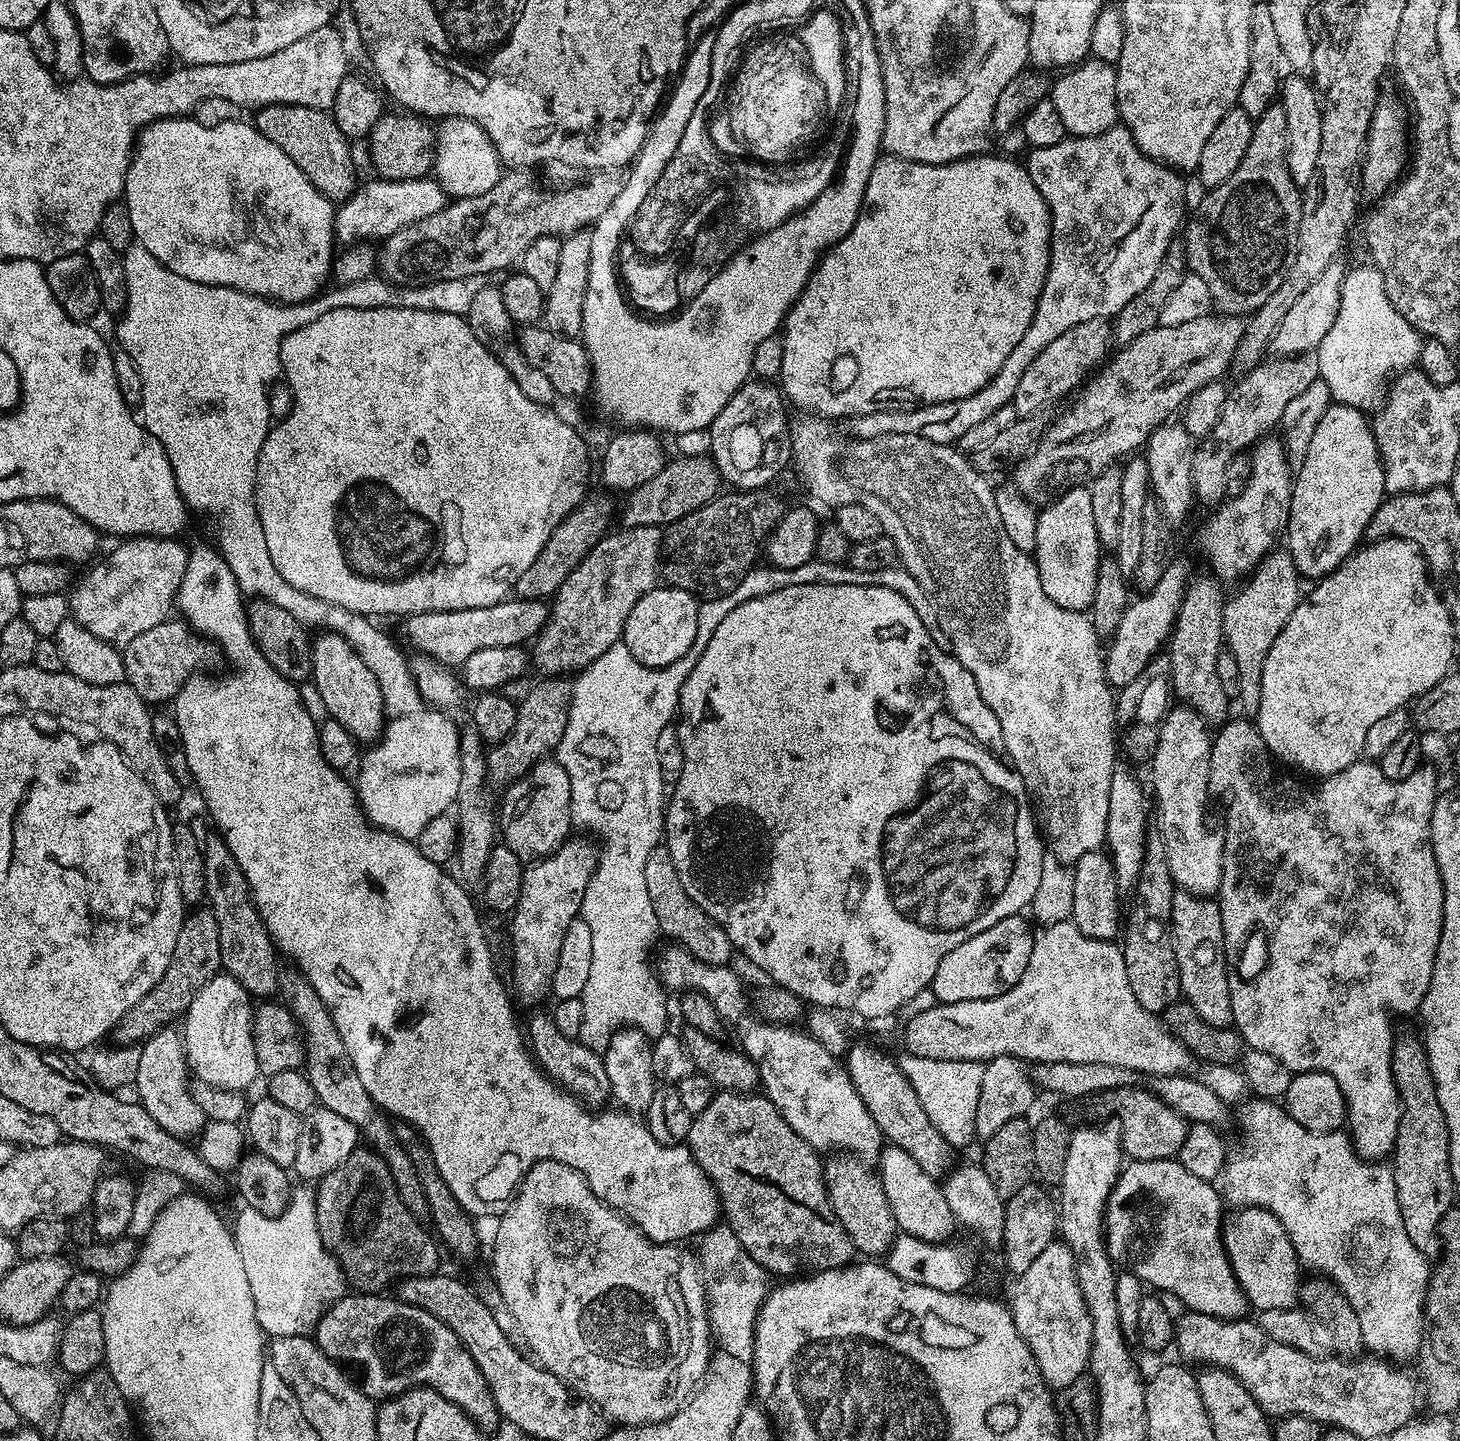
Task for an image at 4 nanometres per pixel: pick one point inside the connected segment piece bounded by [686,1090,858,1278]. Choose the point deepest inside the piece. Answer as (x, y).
(770, 1182)

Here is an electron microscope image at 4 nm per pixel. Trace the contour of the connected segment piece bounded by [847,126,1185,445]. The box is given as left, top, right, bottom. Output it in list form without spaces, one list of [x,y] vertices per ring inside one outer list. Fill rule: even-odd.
[[[1113,126],[1102,134],[1093,136],[1068,136],[1058,142],[1058,146],[1033,148],[1027,153],[1026,167],[1034,186],[1038,186],[1038,194],[1042,194],[1042,198],[1048,203],[1048,214],[1052,218],[1050,266],[1046,282],[1042,286],[1042,294],[1038,298],[1036,313],[1030,322],[1030,330],[1022,334],[1022,342],[1018,342],[1018,346],[1010,350],[1010,358],[1002,362],[1002,370],[998,370],[998,374],[994,374],[992,381],[982,386],[982,390],[966,398],[921,404],[903,412],[871,412],[853,416],[847,421],[847,431],[857,440],[878,438],[882,434],[914,434],[930,442],[955,445],[962,434],[970,430],[970,426],[986,422],[986,418],[990,418],[994,410],[1002,410],[1011,405],[1014,390],[1018,390],[1018,381],[1022,374],[1026,374],[1026,366],[1030,366],[1030,362],[1034,362],[1034,358],[1038,358],[1038,354],[1042,354],[1042,350],[1046,350],[1046,346],[1050,346],[1054,338],[1066,334],[1066,330],[1082,322],[1115,318],[1122,306],[1126,306],[1126,302],[1134,298],[1134,294],[1142,294],[1142,290],[1146,290],[1150,278],[1154,278],[1160,263],[1164,261],[1166,250],[1181,231],[1182,221],[1185,219],[1181,173],[1150,159],[1134,142],[1126,127]]]

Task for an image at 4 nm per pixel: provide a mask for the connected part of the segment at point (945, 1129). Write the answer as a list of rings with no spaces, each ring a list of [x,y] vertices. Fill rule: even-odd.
[[[911,1054],[905,1055],[905,1060],[899,1061],[900,1071],[910,1082],[910,1086],[914,1090],[914,1094],[918,1094],[918,1102],[922,1104],[922,1110],[926,1110],[926,1118],[932,1123],[935,1128],[942,1134],[942,1138],[953,1149],[959,1150],[964,1148],[971,1141],[973,1142],[976,1135],[976,1127],[974,1126],[974,1110],[978,1110],[978,1094],[982,1090],[982,1074],[984,1073],[984,1064],[979,1060],[935,1060],[934,1058],[926,1058],[925,1056],[914,1056]]]

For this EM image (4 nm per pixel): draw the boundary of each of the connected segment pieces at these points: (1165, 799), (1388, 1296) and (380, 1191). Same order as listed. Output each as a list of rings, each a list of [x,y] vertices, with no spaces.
[[[1187,706],[1173,707],[1164,718],[1164,726],[1160,729],[1160,737],[1150,761],[1152,788],[1156,791],[1156,812],[1160,815],[1158,832],[1167,838],[1166,851],[1172,882],[1177,889],[1201,898],[1212,898],[1219,893],[1224,870],[1223,835],[1219,831],[1211,832],[1204,821],[1210,797],[1208,783],[1213,741],[1207,730],[1193,709]]]
[[[1248,1098],[1239,1105],[1240,1111],[1240,1132],[1245,1136],[1245,1140],[1226,1156],[1226,1163],[1222,1173],[1223,1187],[1226,1189],[1226,1196],[1232,1200],[1236,1206],[1259,1206],[1268,1209],[1278,1218],[1278,1222],[1286,1230],[1288,1241],[1294,1246],[1296,1255],[1300,1257],[1305,1265],[1313,1264],[1317,1268],[1321,1277],[1327,1278],[1336,1285],[1336,1289],[1342,1293],[1348,1305],[1354,1310],[1358,1318],[1358,1326],[1362,1326],[1362,1338],[1364,1347],[1369,1353],[1380,1358],[1391,1358],[1396,1360],[1408,1360],[1417,1355],[1422,1343],[1422,1329],[1425,1327],[1424,1319],[1424,1296],[1428,1293],[1428,1277],[1430,1275],[1430,1264],[1427,1264],[1425,1253],[1410,1242],[1410,1234],[1406,1234],[1406,1226],[1402,1226],[1402,1214],[1398,1210],[1398,1198],[1396,1197],[1396,1187],[1391,1171],[1384,1166],[1373,1167],[1371,1163],[1365,1162],[1356,1155],[1356,1150],[1352,1146],[1349,1133],[1341,1130],[1338,1132],[1307,1132],[1294,1118],[1290,1118],[1287,1112],[1279,1103],[1263,1098]]]
[[[357,1146],[341,1164],[334,1166],[334,1170],[321,1176],[315,1185],[316,1221],[322,1242],[340,1263],[341,1269],[351,1279],[352,1276],[356,1279],[356,1284],[360,1287],[357,1289],[360,1290],[383,1289],[380,1288],[383,1284],[388,1284],[399,1276],[427,1278],[437,1275],[440,1252],[436,1249],[435,1242],[428,1237],[425,1225],[408,1211],[400,1188],[396,1185],[396,1175],[388,1163],[380,1157],[379,1152],[368,1148]]]

